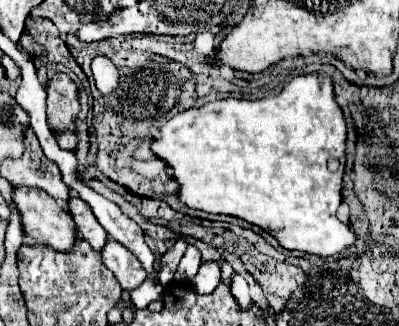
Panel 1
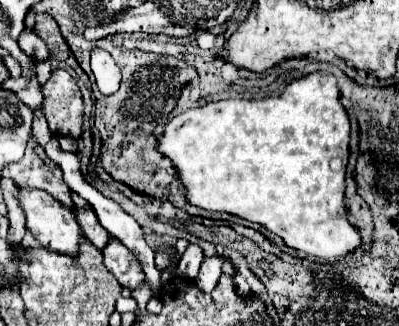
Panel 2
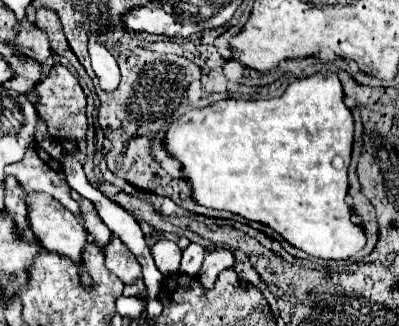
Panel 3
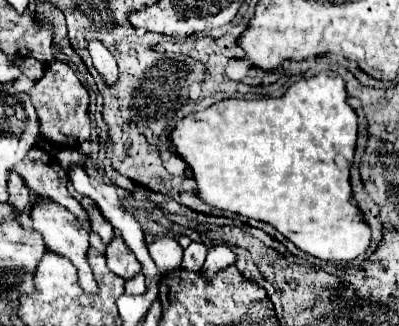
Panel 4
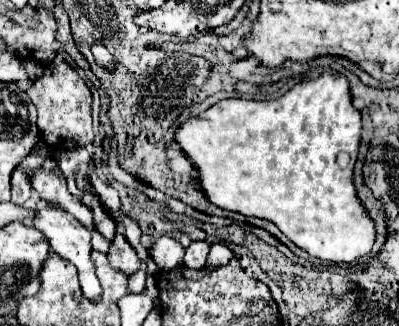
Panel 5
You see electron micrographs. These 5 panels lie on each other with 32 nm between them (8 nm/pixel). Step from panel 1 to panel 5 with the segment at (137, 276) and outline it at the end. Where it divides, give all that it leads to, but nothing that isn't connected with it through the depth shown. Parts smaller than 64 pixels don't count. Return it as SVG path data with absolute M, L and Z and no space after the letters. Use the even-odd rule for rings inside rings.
M120 232L116 234L116 238L112 240L112 244L108 248L108 260L114 270L124 272L126 276L134 274L140 268L140 260L138 260L134 248L126 242L126 238Z

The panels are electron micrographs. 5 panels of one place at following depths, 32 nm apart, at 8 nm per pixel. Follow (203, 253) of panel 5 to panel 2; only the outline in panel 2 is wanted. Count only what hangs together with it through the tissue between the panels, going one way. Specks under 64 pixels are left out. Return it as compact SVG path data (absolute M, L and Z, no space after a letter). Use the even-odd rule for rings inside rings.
M190 244L186 248L186 252L182 254L180 262L178 262L178 268L176 268L176 276L178 278L186 278L186 280L194 280L198 270L200 270L200 264L202 264L202 250L200 246L196 244Z

